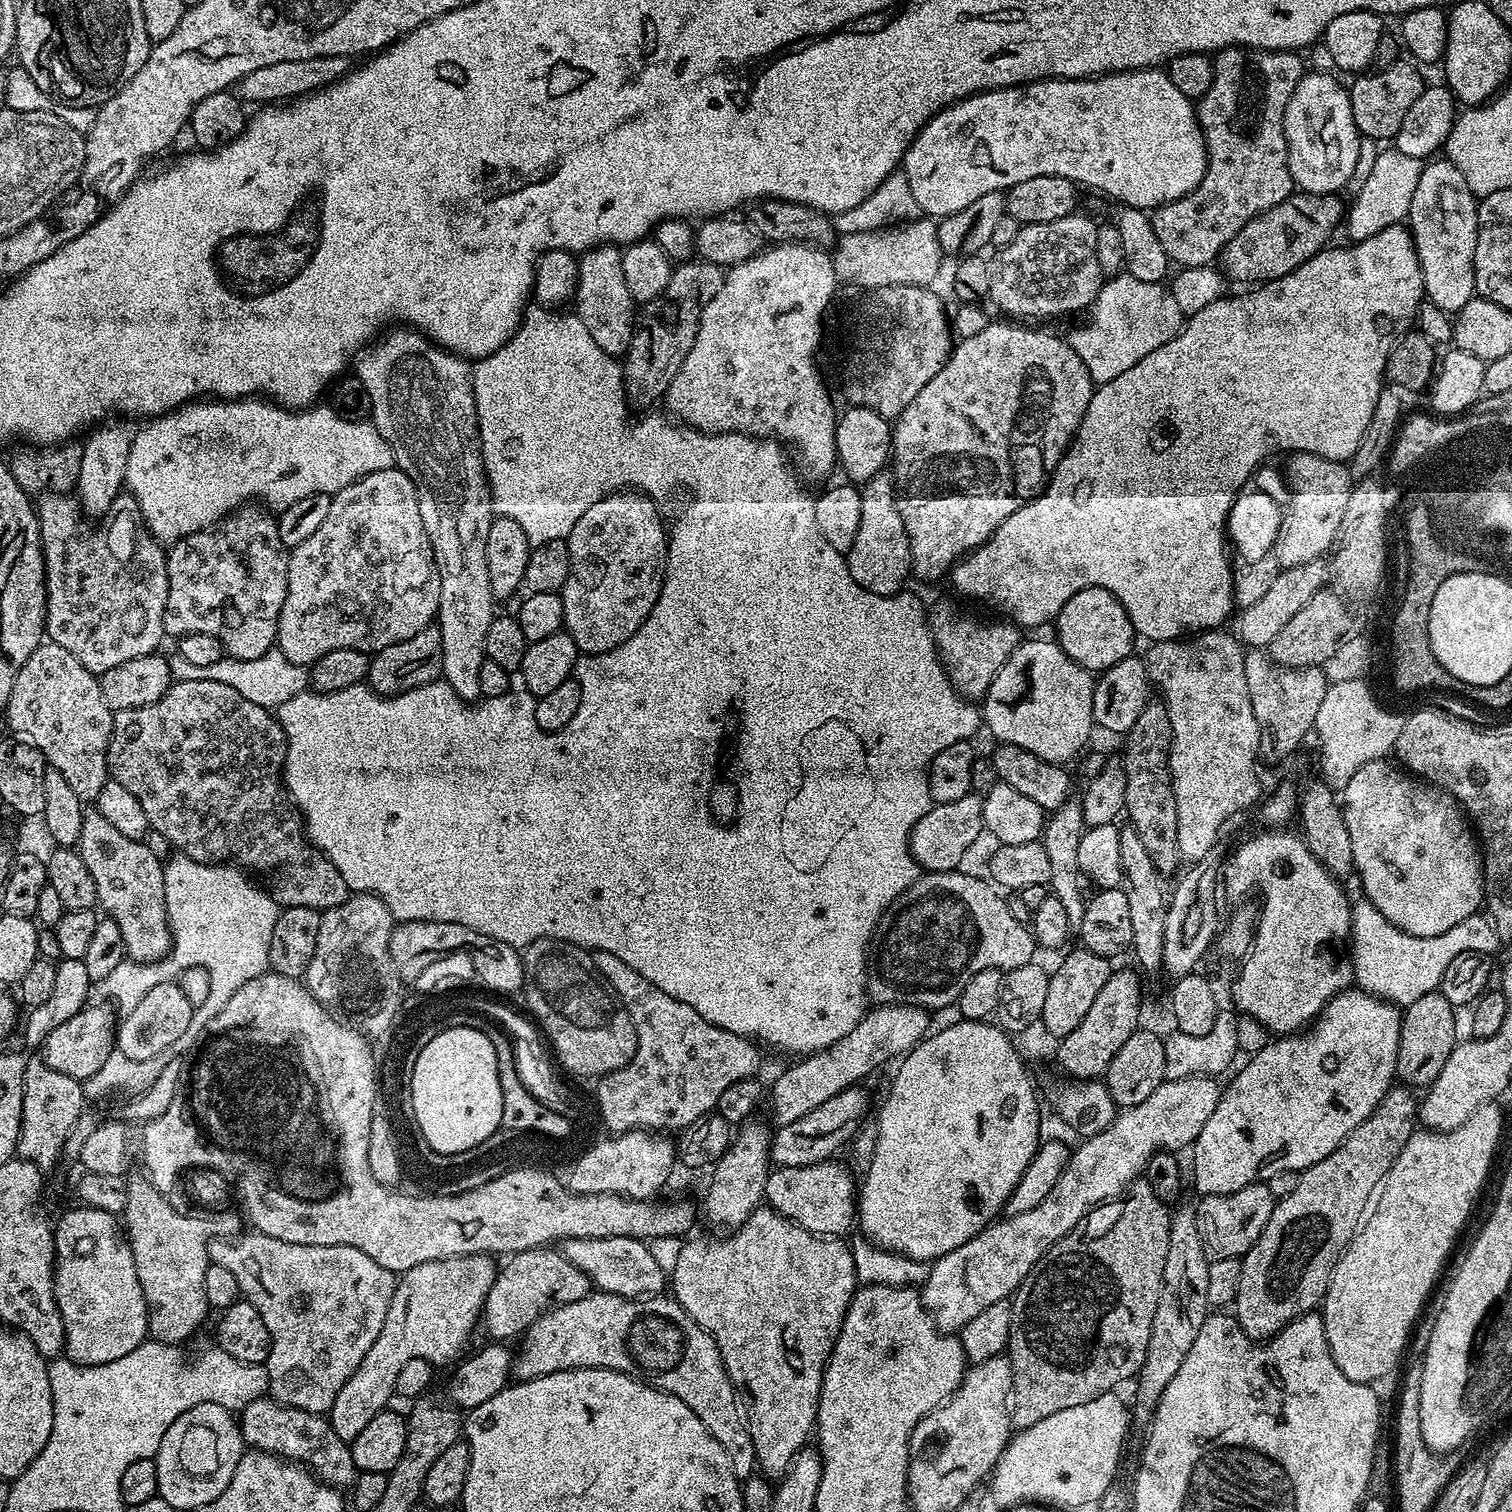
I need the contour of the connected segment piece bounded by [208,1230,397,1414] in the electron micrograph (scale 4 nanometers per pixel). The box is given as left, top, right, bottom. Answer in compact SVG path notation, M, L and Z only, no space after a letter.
M255 1230L249 1231L249 1233L249 1236L236 1236L233 1240L220 1240L221 1238L209 1240L209 1261L218 1266L226 1266L226 1270L231 1270L234 1278L238 1278L238 1286L243 1299L256 1307L258 1314L262 1314L262 1322L266 1322L266 1330L270 1330L272 1349L268 1355L266 1367L268 1369L268 1392L271 1399L278 1404L294 1406L298 1410L327 1413L331 1409L334 1398L338 1398L338 1390L342 1390L342 1386L346 1386L350 1374L354 1374L354 1370L358 1370L362 1358L366 1358L370 1346L374 1346L374 1338L378 1338L378 1334L382 1330L386 1310L390 1310L397 1277L390 1270L386 1270L386 1266L378 1266L378 1262L374 1262L374 1258L370 1258L370 1254L362 1254L362 1250L358 1250L354 1246L302 1246L298 1242L282 1242L278 1238L266 1236Z

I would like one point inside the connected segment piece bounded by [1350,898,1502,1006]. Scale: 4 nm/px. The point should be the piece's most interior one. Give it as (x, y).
(1399, 968)

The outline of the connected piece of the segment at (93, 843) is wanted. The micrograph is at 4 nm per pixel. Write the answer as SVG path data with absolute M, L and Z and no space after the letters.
M92 806L84 810L78 851L94 877L98 889L97 903L119 924L127 957L148 963L168 955L172 947L172 932L165 908L163 861L153 854L145 841L121 834Z

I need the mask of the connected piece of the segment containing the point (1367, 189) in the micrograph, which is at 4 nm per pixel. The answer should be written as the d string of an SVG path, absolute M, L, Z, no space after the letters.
M1395 148L1389 150L1379 151L1374 160L1374 166L1365 173L1364 184L1355 198L1353 204L1349 205L1346 212L1346 219L1344 222L1344 230L1347 230L1353 243L1360 243L1366 238L1373 237L1374 234L1380 233L1386 226L1401 223L1408 215L1411 199L1414 198L1415 187L1418 186L1418 180L1421 178L1421 170L1423 168L1423 161L1416 158L1411 158L1408 154L1403 154Z

